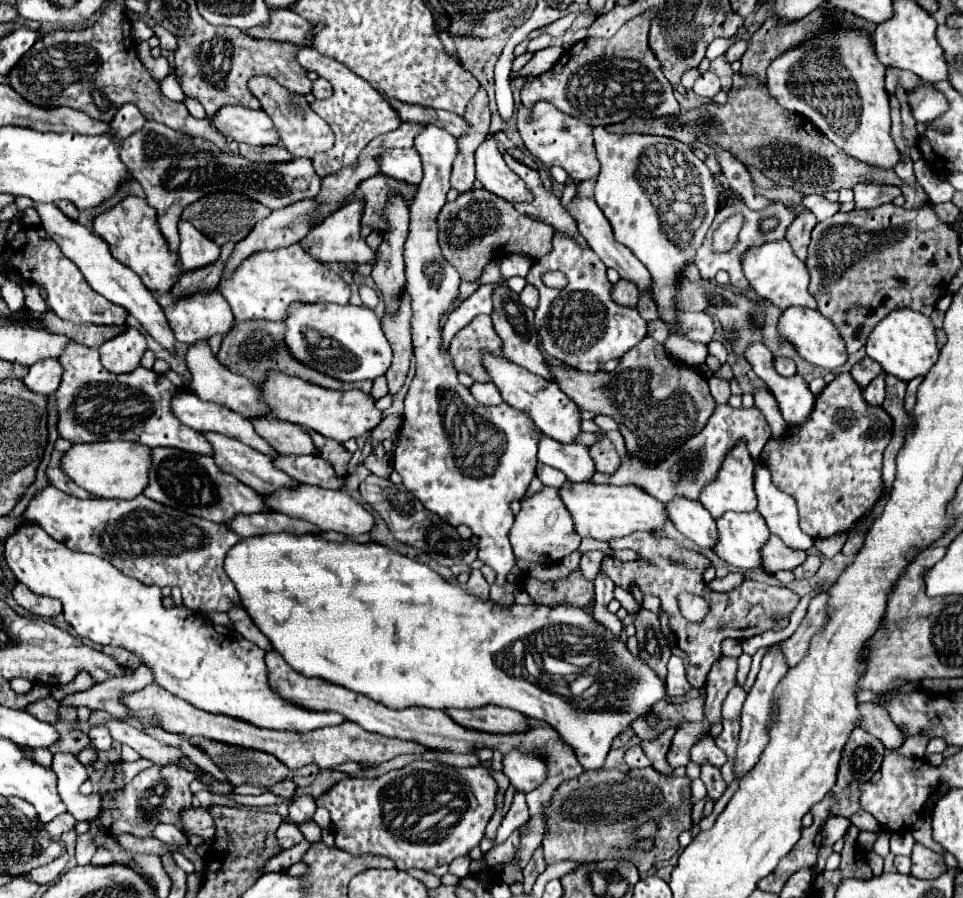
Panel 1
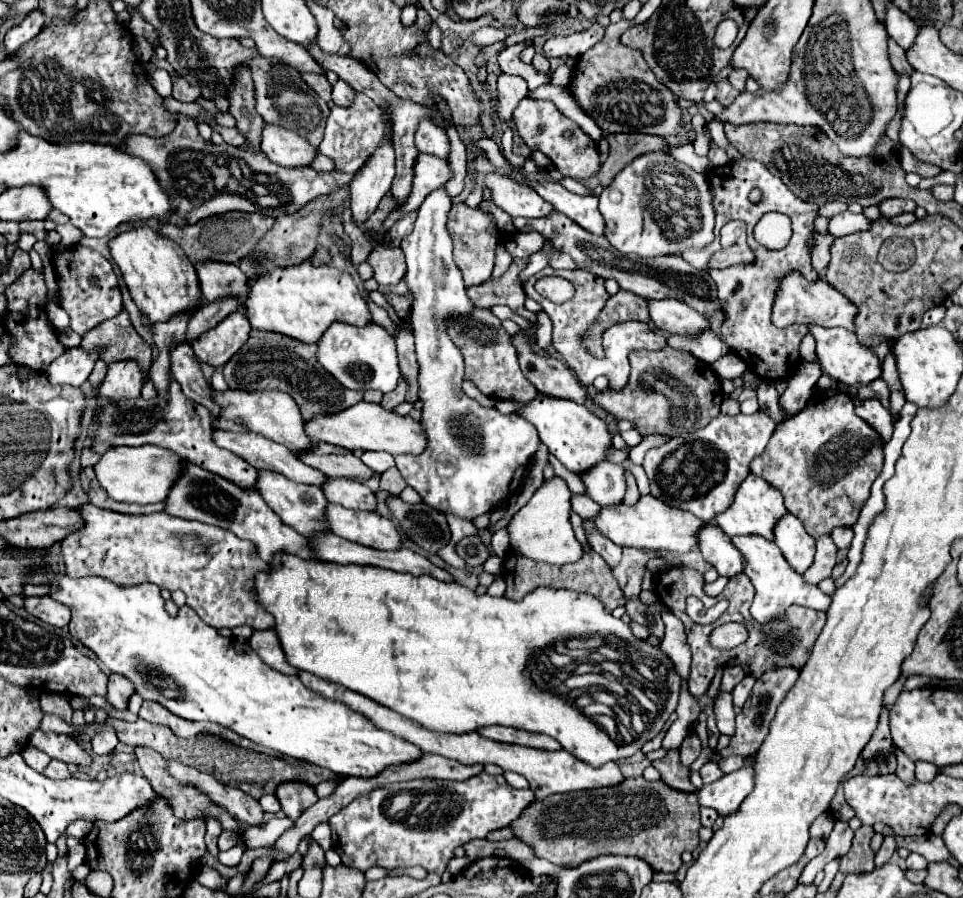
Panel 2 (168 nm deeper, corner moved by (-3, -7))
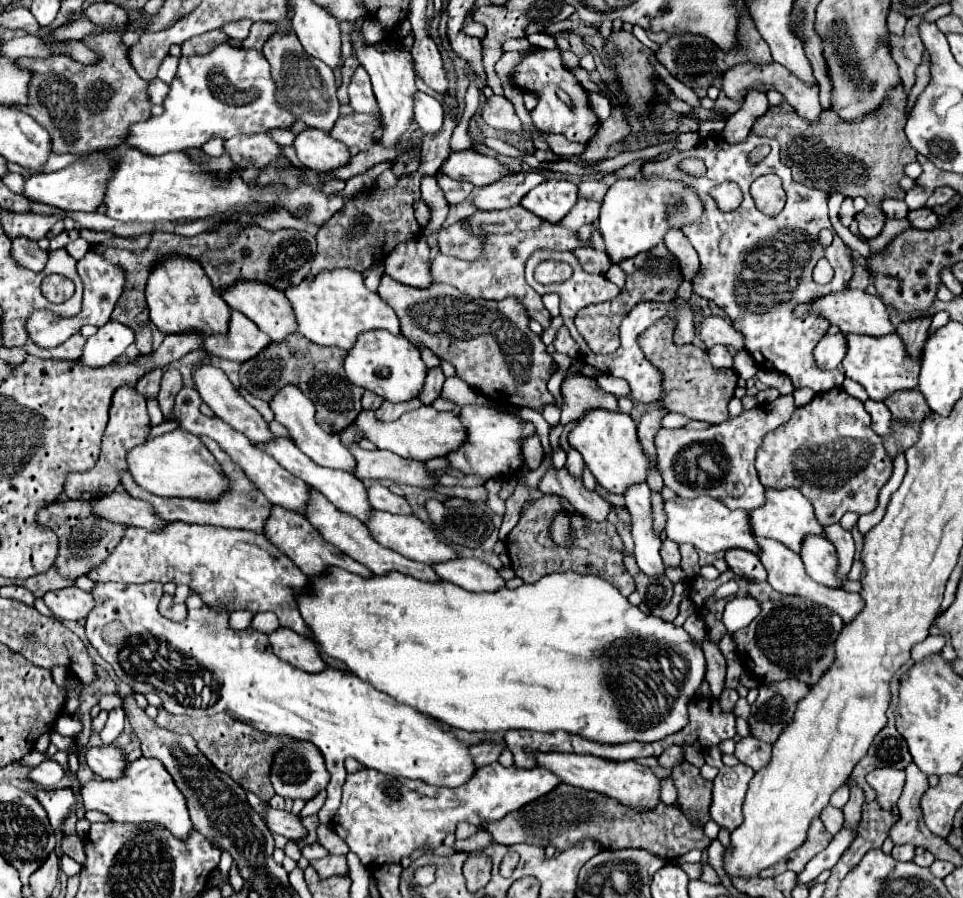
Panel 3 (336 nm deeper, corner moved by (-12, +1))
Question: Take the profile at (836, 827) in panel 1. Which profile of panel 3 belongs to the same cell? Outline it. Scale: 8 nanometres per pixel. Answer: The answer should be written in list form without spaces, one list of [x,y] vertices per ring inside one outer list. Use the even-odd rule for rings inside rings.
[[[851,787],[851,799],[847,801],[847,805],[843,807],[845,813],[845,825],[847,829],[853,829],[853,833],[857,833],[859,829],[859,821],[861,821],[861,807],[863,807],[865,799],[859,787]]]

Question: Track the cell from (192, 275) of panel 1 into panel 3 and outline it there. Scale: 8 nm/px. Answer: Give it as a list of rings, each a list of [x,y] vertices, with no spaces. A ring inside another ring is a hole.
[[[167,369],[163,379],[161,379],[161,391],[157,395],[161,411],[165,417],[171,417],[171,409],[173,409],[173,401],[179,393],[179,389],[183,387],[183,377],[177,369]]]

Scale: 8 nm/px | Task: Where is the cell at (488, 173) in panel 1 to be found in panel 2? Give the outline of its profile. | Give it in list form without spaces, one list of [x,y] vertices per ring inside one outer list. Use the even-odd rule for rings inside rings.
[[[488,173],[486,187],[492,191],[492,201],[510,217],[548,217],[554,211],[554,207],[538,197],[534,189],[518,185],[504,173]]]

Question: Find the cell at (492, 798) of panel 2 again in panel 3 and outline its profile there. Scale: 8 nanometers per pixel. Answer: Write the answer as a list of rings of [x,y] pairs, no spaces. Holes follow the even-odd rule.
[[[491,763],[491,765],[475,771],[475,775],[467,783],[463,783],[461,787],[455,787],[455,789],[431,787],[431,789],[423,791],[423,789],[415,789],[417,783],[423,783],[423,781],[391,777],[391,775],[379,773],[375,769],[361,769],[353,775],[347,775],[347,781],[343,785],[341,807],[339,807],[337,815],[333,817],[333,829],[337,831],[339,837],[345,839],[349,849],[361,859],[363,865],[373,867],[373,865],[399,863],[403,857],[409,857],[417,849],[425,849],[425,847],[437,849],[439,845],[443,845],[443,841],[449,833],[455,833],[457,823],[465,821],[465,823],[483,827],[485,823],[499,821],[505,815],[509,815],[509,813],[521,809],[523,805],[539,799],[541,795],[549,793],[561,781],[543,767],[535,767],[535,769],[527,771],[527,769],[501,767],[499,763]]]

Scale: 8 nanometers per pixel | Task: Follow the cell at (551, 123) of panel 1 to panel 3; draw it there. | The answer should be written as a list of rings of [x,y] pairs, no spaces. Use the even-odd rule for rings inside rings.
[[[537,49],[535,53],[527,55],[513,71],[513,83],[519,89],[537,93],[539,101],[537,107],[530,111],[535,129],[543,133],[563,133],[569,141],[587,145],[597,129],[599,121],[595,113],[591,113],[591,107],[587,105],[587,93],[579,85],[579,81],[567,71],[567,67],[561,61],[561,55],[557,49]]]

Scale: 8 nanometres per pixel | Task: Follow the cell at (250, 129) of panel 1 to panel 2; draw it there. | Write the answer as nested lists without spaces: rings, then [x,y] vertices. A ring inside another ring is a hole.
[[[264,125],[260,147],[270,161],[282,167],[310,167],[318,155],[318,151],[308,141],[302,141],[298,133],[278,125]]]

